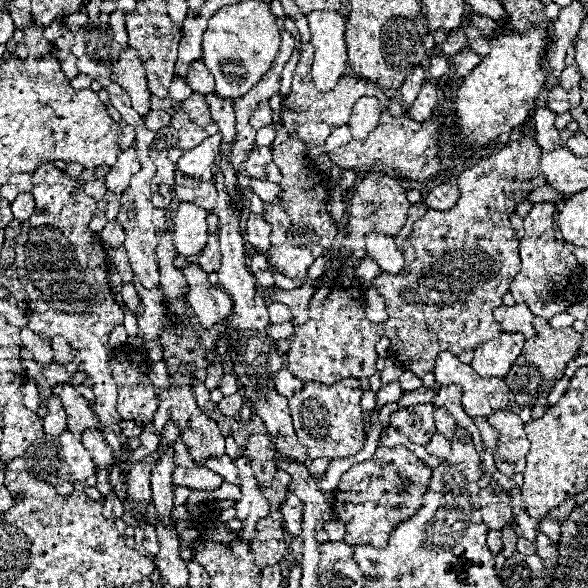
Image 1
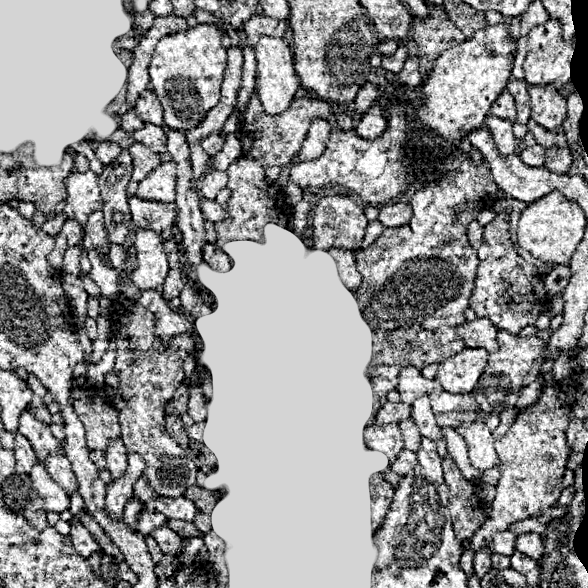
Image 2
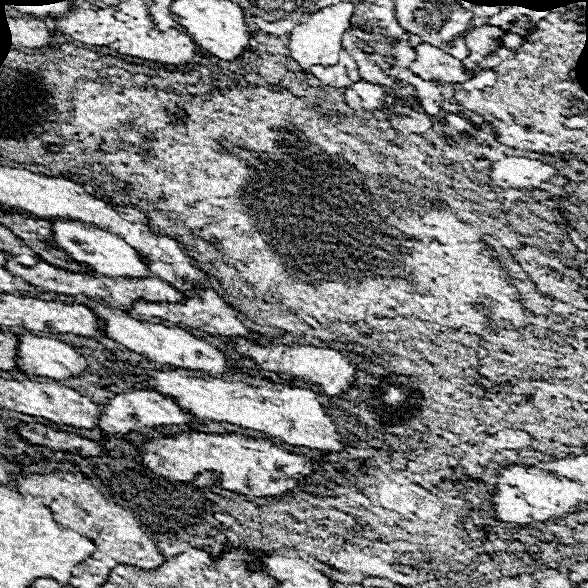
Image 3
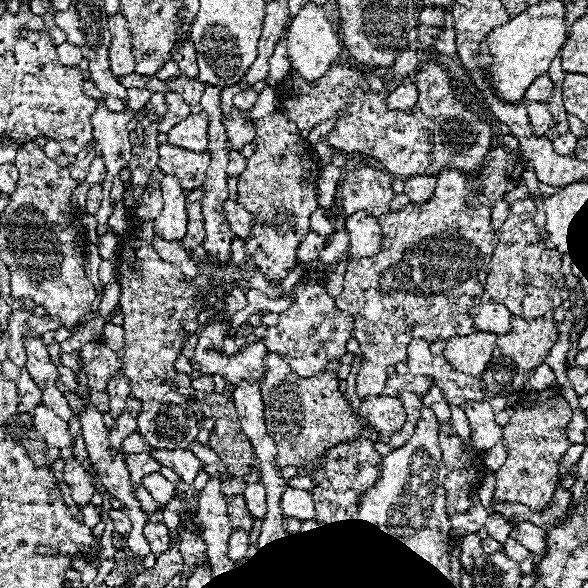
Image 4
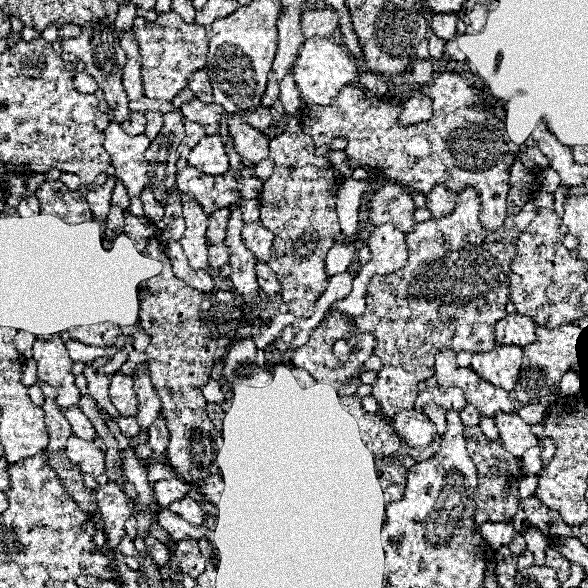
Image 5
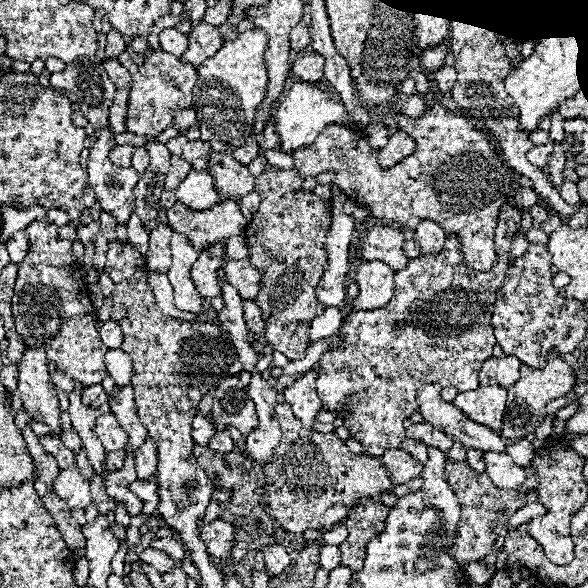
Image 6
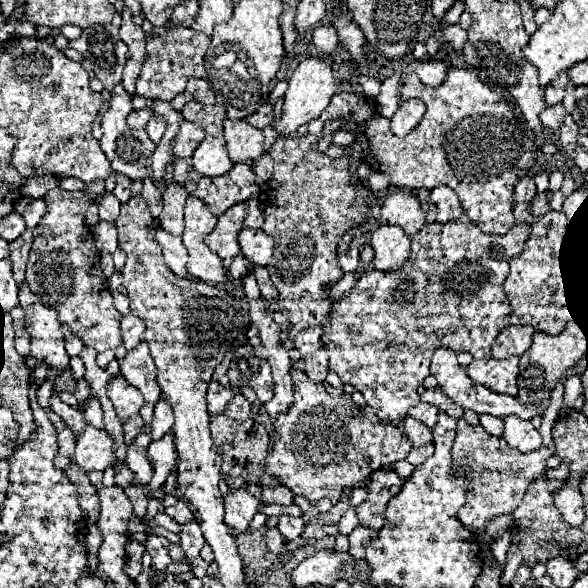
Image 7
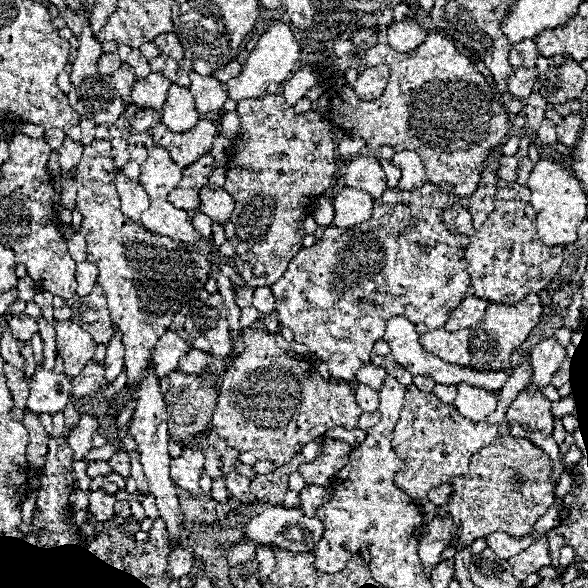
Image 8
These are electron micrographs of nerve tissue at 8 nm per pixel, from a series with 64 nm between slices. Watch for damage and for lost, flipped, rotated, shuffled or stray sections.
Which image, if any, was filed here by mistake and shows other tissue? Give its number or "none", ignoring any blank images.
3

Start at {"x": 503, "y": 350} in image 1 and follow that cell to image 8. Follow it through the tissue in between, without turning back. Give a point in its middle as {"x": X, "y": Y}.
{"x": 454, "y": 346}

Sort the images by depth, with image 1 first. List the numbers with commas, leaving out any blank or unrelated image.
1, 2, 4, 5, 6, 7, 8

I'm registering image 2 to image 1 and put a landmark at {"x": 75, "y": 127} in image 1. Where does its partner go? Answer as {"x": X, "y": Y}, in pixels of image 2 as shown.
{"x": 27, "y": 161}

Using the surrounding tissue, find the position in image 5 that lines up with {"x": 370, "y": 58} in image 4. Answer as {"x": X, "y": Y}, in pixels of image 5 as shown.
{"x": 384, "y": 73}

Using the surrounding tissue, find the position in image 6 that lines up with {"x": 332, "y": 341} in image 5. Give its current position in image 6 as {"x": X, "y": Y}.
{"x": 318, "y": 376}

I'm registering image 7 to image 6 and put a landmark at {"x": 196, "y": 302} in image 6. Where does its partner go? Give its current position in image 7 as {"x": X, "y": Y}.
{"x": 210, "y": 267}

